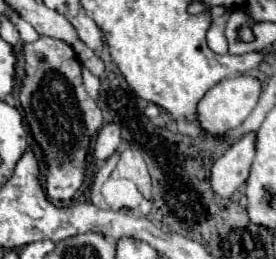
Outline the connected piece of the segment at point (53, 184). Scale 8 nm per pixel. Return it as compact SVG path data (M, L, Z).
M42 36L38 42L24 44L24 58L26 76L22 80L20 104L36 144L44 150L48 164L46 194L54 202L68 202L84 182L90 136L94 136L102 126L102 112L86 94L80 76L80 62L66 42Z

